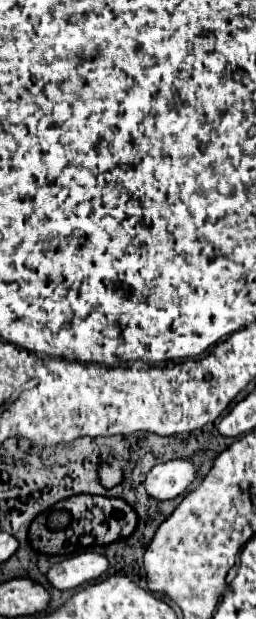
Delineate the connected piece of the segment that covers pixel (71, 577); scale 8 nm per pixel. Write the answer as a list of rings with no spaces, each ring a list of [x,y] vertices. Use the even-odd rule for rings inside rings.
[[[82,551],[54,564],[46,578],[58,590],[74,590],[98,576],[108,568],[108,560],[94,551]]]

